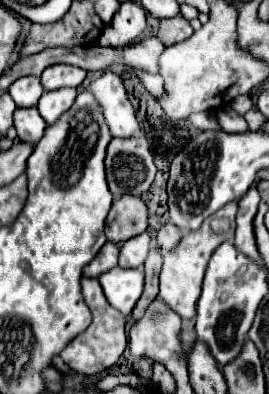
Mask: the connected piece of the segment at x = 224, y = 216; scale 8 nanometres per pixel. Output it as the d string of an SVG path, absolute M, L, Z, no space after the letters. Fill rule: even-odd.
M237 200L229 202L227 206L223 206L211 218L205 218L205 222L201 224L199 230L185 234L181 238L179 246L163 258L163 270L161 270L161 276L159 276L159 282L161 282L159 298L173 312L177 312L183 320L193 320L195 318L197 298L201 296L203 274L205 274L205 268L207 268L207 262L209 262L213 250L219 244L223 244L225 240L233 240L233 234L235 234L235 212L237 212Z

